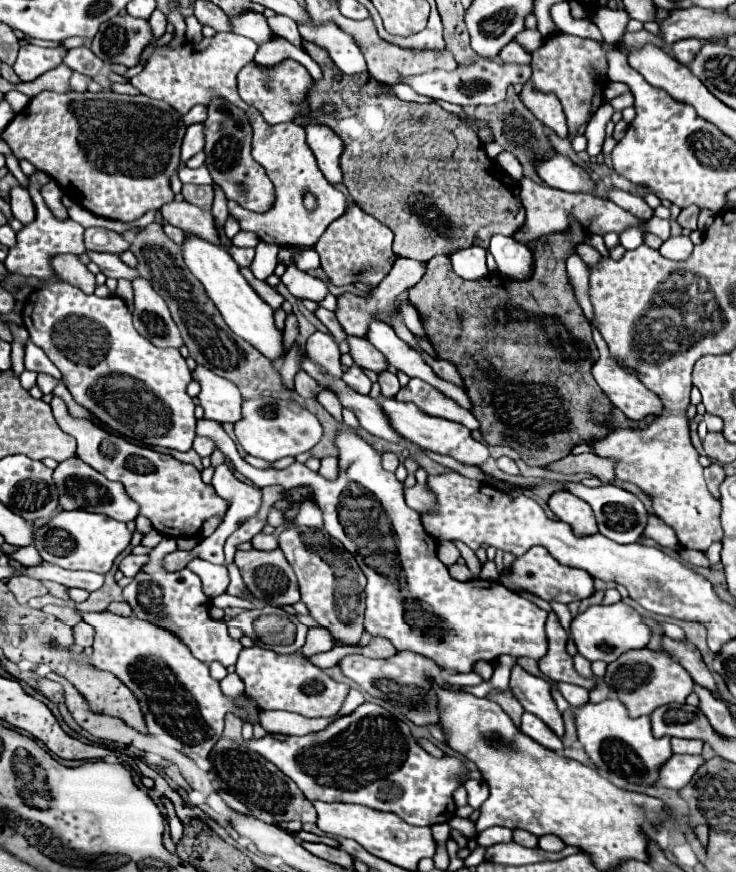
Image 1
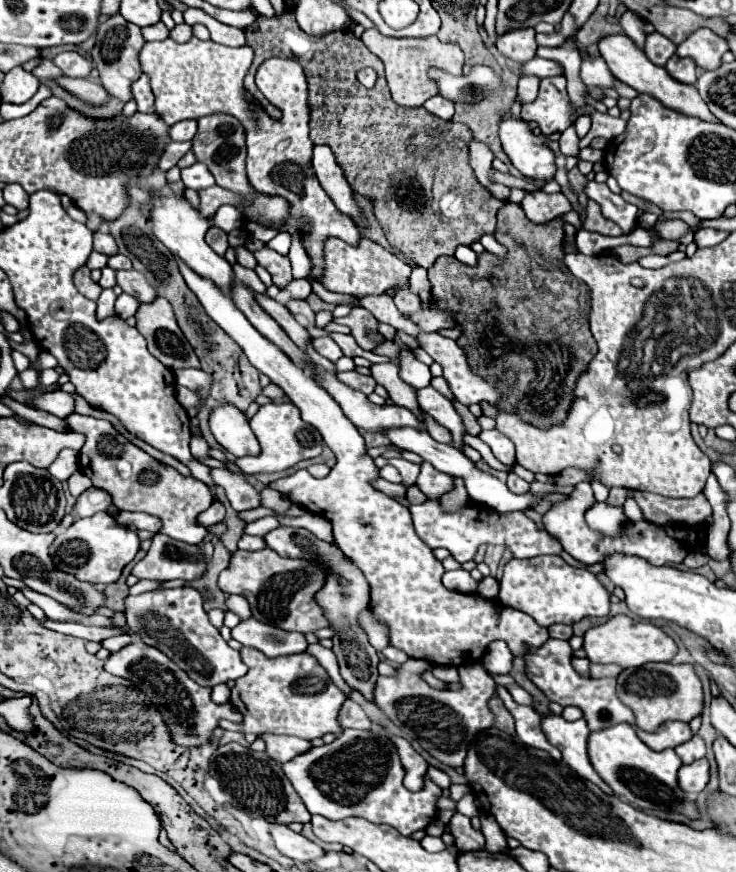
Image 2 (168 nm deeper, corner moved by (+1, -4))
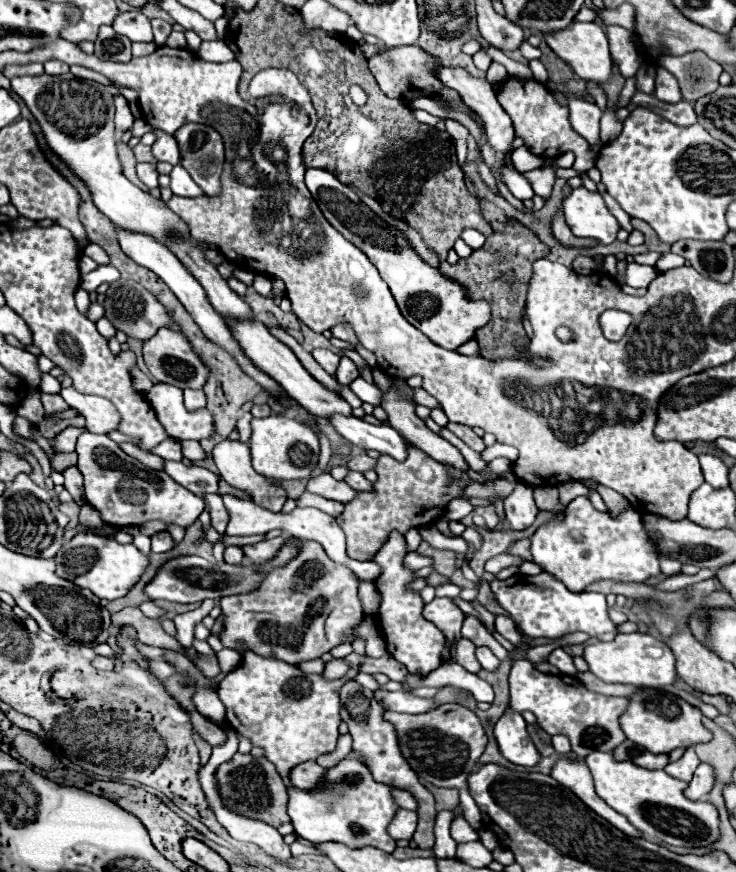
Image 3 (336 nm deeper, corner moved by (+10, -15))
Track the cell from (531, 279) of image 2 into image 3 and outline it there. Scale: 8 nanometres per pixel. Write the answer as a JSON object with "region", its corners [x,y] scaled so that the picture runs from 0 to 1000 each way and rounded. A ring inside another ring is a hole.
{"region":[[[698,252],[668,255],[668,264],[671,268],[660,275],[660,280],[652,287],[644,287],[639,296],[622,298],[622,303],[617,305],[601,300],[598,310],[611,319],[625,321],[625,326],[636,330],[636,337],[641,342],[658,342],[668,351],[668,367],[663,369],[663,374],[647,381],[652,406],[666,413],[701,411],[709,404],[707,392],[717,392],[707,358],[715,351],[717,323],[723,319],[723,300],[739,296],[745,291],[745,284],[717,261]]]}

